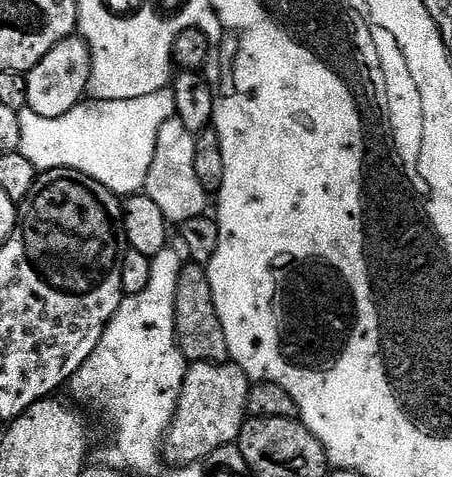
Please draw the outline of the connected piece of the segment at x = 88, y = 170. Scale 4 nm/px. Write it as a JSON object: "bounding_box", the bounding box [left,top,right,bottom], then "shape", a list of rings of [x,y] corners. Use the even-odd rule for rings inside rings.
{"bounding_box":[19,89,176,197],"shape":[[[169,89],[131,101],[82,101],[58,119],[44,119],[25,109],[19,115],[19,154],[27,157],[38,172],[76,173],[94,184],[102,183],[120,197],[128,197],[144,188],[155,157],[159,129],[176,113],[175,97]]]}

